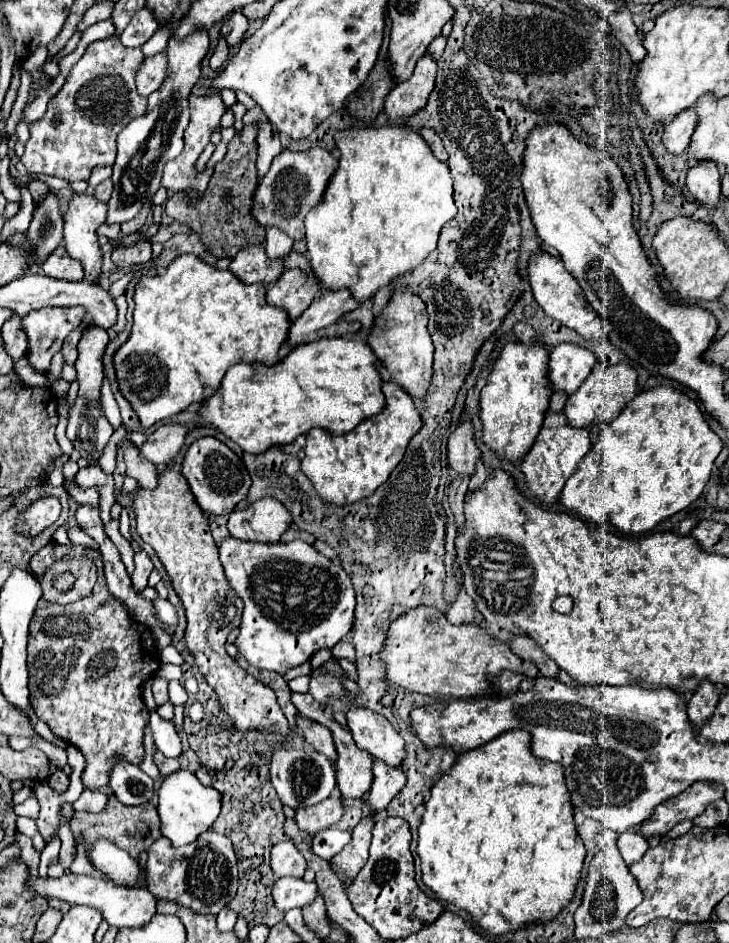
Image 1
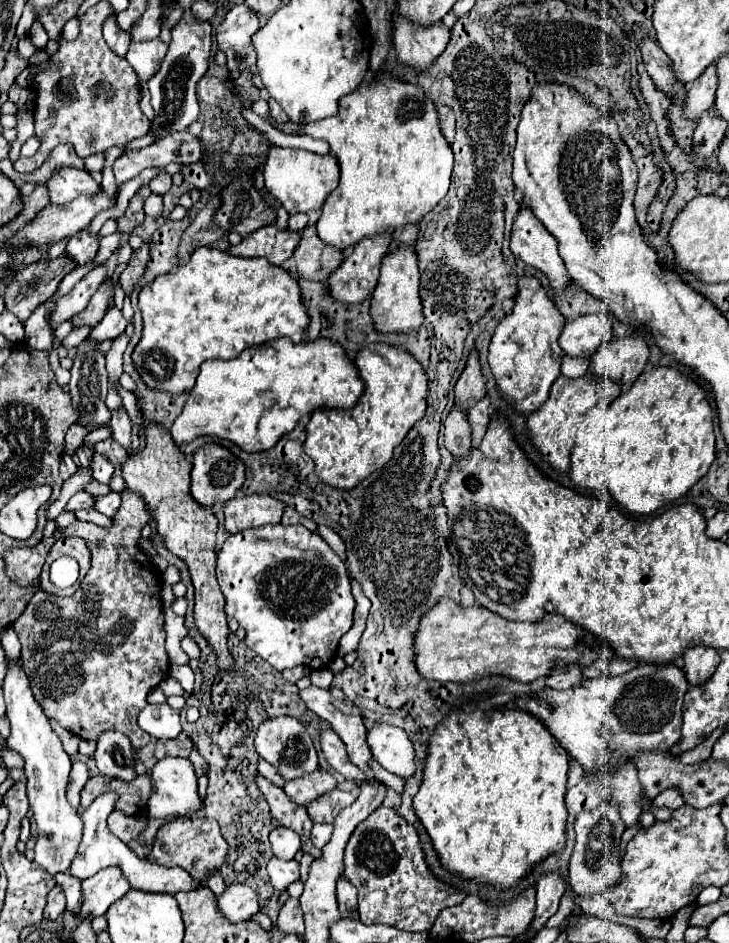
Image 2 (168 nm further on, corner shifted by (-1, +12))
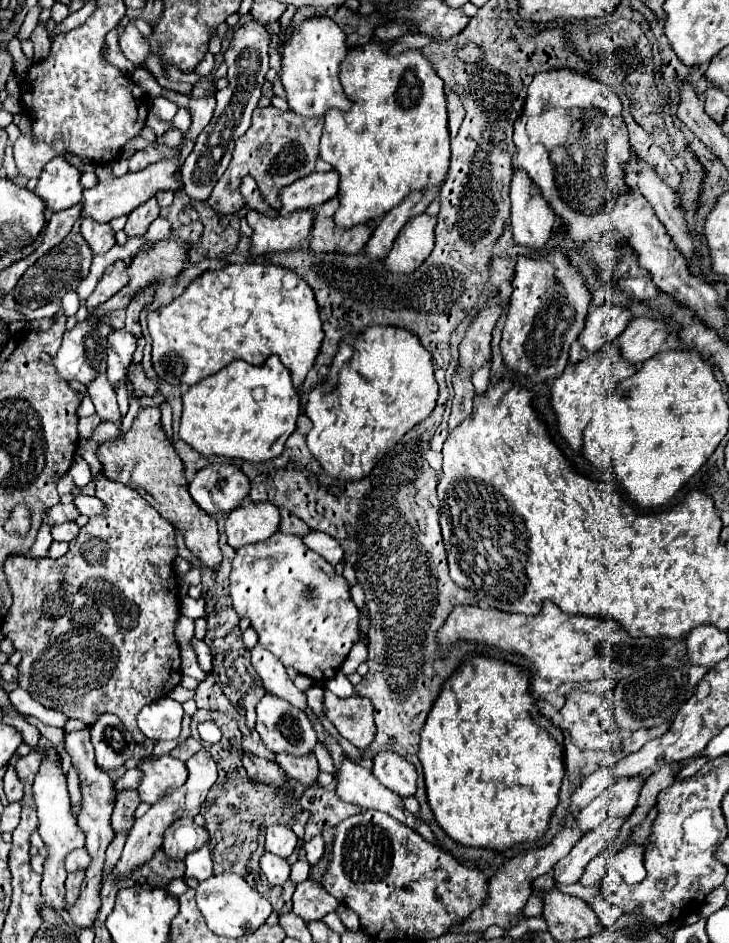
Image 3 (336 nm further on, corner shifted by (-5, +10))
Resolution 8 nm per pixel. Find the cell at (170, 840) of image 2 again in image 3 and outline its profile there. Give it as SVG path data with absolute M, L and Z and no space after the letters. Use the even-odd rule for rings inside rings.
M189 817L177 819L171 827L167 827L163 835L163 849L173 859L183 859L187 853L197 851L207 843L209 843L207 831L195 825L193 819Z

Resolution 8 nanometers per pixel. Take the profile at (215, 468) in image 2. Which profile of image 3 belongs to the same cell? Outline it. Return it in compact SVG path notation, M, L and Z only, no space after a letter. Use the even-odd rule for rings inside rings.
M217 463L197 471L189 485L189 493L205 513L215 515L239 507L249 495L249 487L249 479L239 467Z

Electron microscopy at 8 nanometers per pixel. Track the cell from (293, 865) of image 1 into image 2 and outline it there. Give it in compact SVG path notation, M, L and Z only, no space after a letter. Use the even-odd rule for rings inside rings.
M277 827L271 835L271 845L273 845L273 853L279 859L293 859L297 855L297 851L301 851L301 839L295 831L287 829L287 827Z

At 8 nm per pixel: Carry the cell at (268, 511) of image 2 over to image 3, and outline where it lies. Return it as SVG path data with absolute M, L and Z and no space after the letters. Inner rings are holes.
M249 503L233 509L225 521L227 543L233 549L269 539L279 527L279 509L273 503Z

